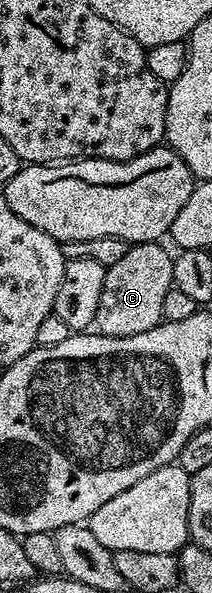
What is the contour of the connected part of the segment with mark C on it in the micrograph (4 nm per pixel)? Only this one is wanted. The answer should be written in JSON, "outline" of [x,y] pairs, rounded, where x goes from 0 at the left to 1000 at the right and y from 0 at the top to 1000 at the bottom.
{"outline":[[[755,410],[632,411],[599,428],[542,442],[542,449],[500,452],[486,496],[467,503],[467,523],[448,553],[481,567],[594,567],[665,563],[675,556],[712,556],[769,540],[769,503],[788,503],[788,489],[816,484],[816,432]]]}

